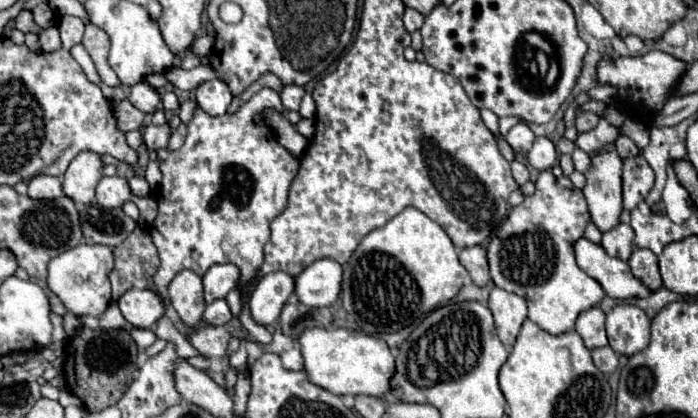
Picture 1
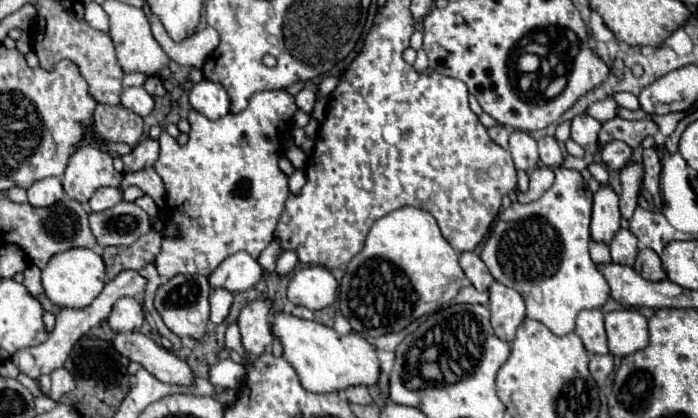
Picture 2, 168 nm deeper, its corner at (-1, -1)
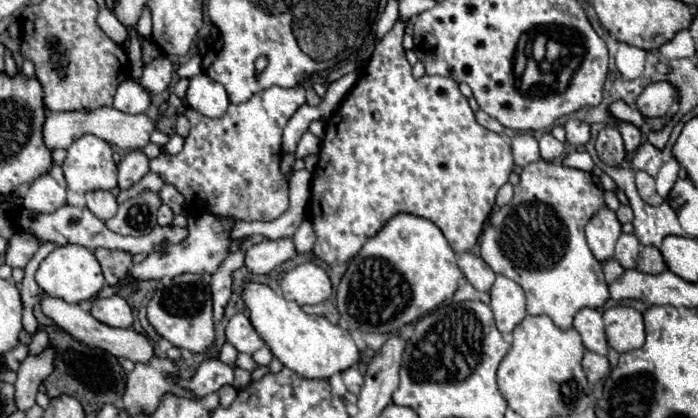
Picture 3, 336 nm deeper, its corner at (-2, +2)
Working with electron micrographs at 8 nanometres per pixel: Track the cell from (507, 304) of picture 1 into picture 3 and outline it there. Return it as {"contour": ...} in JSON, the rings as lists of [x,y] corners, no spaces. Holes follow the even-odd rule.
{"contour":[[[496,275],[490,295],[492,295],[490,307],[494,311],[498,331],[512,333],[512,329],[526,317],[526,301],[522,287],[504,275]]]}

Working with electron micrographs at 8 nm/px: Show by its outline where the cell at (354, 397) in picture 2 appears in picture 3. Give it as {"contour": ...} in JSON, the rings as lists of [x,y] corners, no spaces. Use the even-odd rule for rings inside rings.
{"contour":[[[350,367],[350,369],[346,369],[344,373],[342,373],[342,379],[344,379],[344,383],[346,383],[346,389],[350,391],[350,393],[354,393],[354,395],[358,395],[360,393],[360,387],[362,387],[362,373],[356,369],[356,367]]]}

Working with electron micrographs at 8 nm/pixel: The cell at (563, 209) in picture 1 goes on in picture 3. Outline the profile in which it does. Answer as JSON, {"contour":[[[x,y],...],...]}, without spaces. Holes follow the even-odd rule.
{"contour":[[[544,159],[530,163],[520,173],[520,183],[514,187],[512,201],[490,213],[490,219],[480,235],[482,259],[494,267],[494,273],[514,279],[524,289],[530,315],[548,315],[556,327],[570,329],[572,319],[580,309],[600,309],[610,297],[602,265],[594,259],[584,235],[586,223],[600,207],[604,207],[604,189],[596,175]]]}

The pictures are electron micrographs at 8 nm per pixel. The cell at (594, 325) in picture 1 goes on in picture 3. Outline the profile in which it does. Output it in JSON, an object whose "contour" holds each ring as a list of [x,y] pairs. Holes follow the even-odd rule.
{"contour":[[[582,309],[574,317],[574,329],[580,333],[582,343],[588,351],[594,351],[598,355],[606,355],[608,343],[602,323],[602,311],[598,309]]]}

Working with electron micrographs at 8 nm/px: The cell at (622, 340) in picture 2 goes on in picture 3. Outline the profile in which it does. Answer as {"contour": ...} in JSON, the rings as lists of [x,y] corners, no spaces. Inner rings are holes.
{"contour":[[[624,305],[606,309],[604,325],[608,345],[618,353],[626,353],[644,345],[644,321],[640,311]]]}

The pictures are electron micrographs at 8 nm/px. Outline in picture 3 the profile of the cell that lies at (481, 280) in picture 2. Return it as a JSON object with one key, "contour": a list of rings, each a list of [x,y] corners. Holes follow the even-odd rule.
{"contour":[[[462,253],[458,257],[458,267],[464,273],[464,277],[476,287],[478,291],[490,291],[496,273],[482,261],[482,257],[472,255],[472,253]]]}

